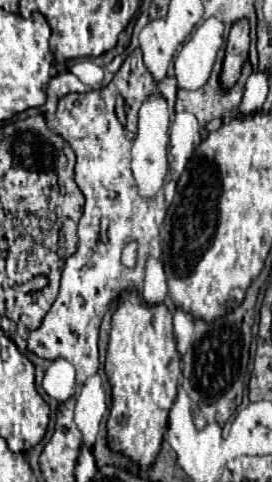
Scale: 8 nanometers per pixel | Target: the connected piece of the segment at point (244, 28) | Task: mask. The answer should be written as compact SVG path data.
M239 20L239 22L233 24L231 34L227 38L223 70L221 70L221 76L219 76L219 82L225 90L233 88L235 82L239 80L241 68L247 60L247 52L249 52L249 22Z

